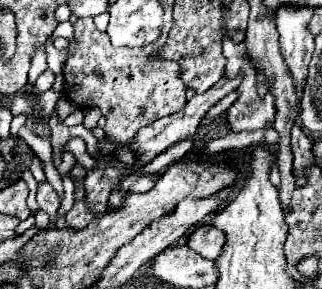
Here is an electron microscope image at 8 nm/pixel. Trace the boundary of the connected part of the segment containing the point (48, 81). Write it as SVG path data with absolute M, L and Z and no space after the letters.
M46 70L38 76L38 80L34 82L34 94L42 94L46 90L50 90L54 84L54 72L52 70Z

